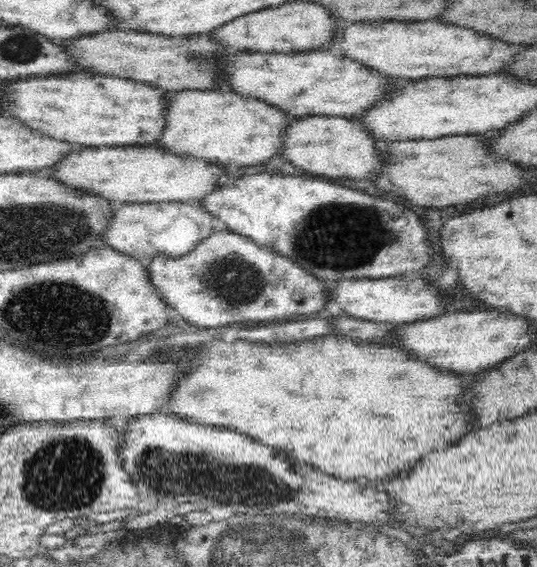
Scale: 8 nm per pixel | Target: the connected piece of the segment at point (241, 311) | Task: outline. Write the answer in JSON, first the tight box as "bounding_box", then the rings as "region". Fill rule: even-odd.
{"bounding_box":[148,231,333,327],"region":[[[219,231],[219,233],[213,233],[211,237],[205,239],[195,251],[191,251],[189,255],[183,255],[180,258],[167,258],[165,255],[159,255],[157,258],[153,258],[148,265],[148,270],[155,284],[155,288],[161,292],[162,297],[168,303],[169,307],[176,310],[178,315],[181,316],[182,321],[189,321],[193,325],[201,325],[201,327],[219,327],[219,325],[231,325],[231,323],[275,323],[278,320],[287,320],[288,317],[294,317],[295,315],[309,315],[309,313],[319,313],[323,309],[327,309],[327,303],[333,300],[331,298],[331,292],[329,292],[329,281],[321,280],[321,277],[313,275],[311,271],[307,271],[304,267],[293,262],[289,257],[281,255],[279,252],[275,252],[271,248],[267,248],[263,245],[255,243],[251,238],[230,231]]]}

